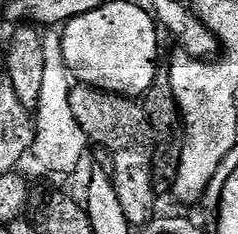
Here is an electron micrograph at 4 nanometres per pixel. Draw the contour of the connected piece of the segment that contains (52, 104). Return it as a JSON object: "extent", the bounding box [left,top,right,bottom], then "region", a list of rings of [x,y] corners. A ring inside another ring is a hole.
{"extent":[32,44,87,174],"region":[[[47,44],[43,48],[43,88],[35,111],[35,133],[33,135],[32,157],[41,161],[45,170],[54,170],[57,174],[69,174],[81,162],[85,154],[87,139],[75,112],[71,112],[71,75],[63,60],[63,48],[60,44]]]}

